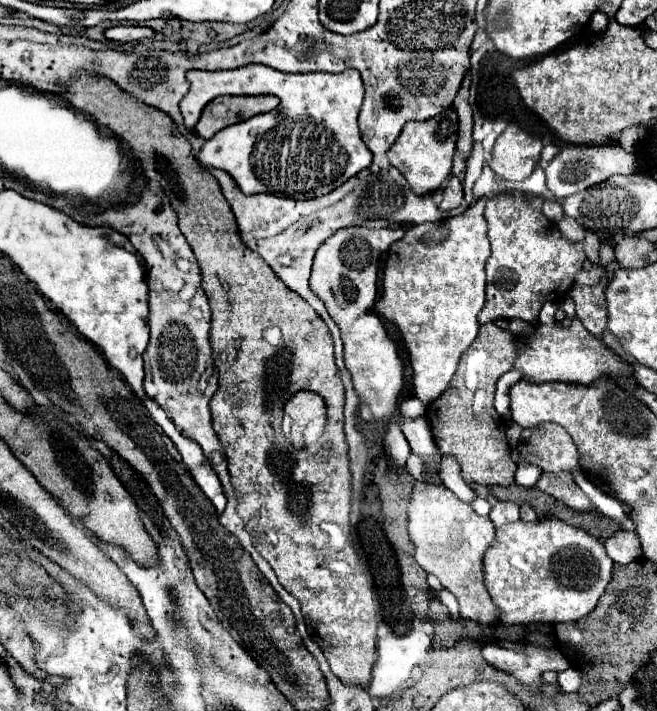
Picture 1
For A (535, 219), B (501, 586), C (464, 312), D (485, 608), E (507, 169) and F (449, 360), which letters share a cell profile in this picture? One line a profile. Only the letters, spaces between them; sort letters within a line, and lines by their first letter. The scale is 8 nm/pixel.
A
B
C F
D
E

